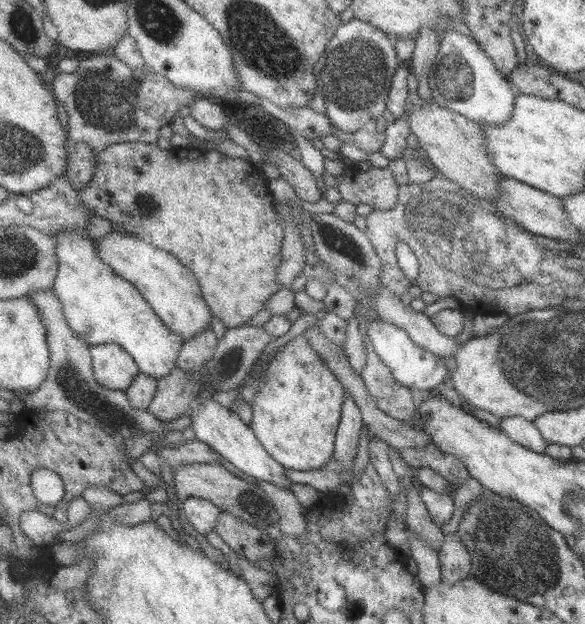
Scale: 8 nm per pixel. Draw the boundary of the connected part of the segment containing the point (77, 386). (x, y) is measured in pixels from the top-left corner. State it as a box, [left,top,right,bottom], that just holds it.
[24,291,170,440]

